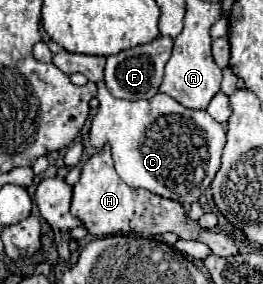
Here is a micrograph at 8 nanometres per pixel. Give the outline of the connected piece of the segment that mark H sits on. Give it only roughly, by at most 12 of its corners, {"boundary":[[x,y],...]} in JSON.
{"boundary":[[108,146],[82,164],[72,214],[92,236],[174,232],[216,256],[234,238],[128,186]]}

